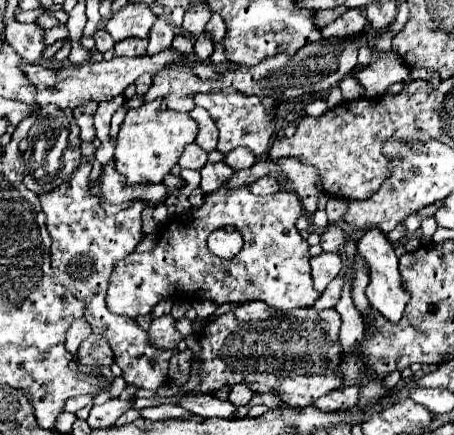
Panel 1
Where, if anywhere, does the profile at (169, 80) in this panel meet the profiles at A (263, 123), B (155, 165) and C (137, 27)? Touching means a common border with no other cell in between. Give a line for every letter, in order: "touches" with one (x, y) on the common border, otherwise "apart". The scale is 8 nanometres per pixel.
A: touches (198, 93)
B: touches (165, 110)
C: apart

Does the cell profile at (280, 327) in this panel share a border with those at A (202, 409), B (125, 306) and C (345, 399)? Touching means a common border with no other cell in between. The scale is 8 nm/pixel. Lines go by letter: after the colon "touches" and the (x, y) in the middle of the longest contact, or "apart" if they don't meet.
A: touches (205, 393)
B: touches (273, 308)
C: touches (326, 393)

